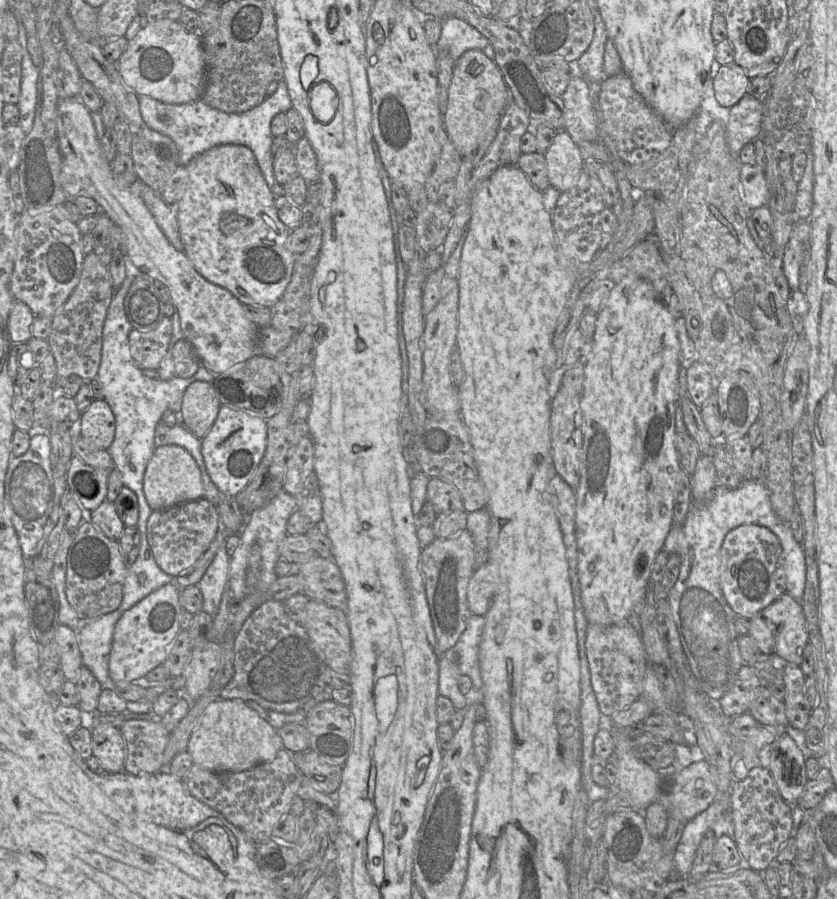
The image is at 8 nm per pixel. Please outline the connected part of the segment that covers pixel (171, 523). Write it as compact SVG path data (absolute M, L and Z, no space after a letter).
M202 498L152 510L147 521L146 535L155 562L163 572L176 577L192 566L209 548L217 532L220 531L217 506Z

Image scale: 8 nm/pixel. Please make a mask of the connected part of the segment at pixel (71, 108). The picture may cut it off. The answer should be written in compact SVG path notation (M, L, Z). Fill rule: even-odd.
M78 98L59 100L57 107L57 134L62 154L61 185L69 199L77 196L93 198L101 212L104 212L125 234L127 256L132 263L149 277L161 281L167 286L171 302L180 317L181 331L193 347L200 363L213 374L219 374L234 368L248 360L258 351L258 327L250 321L244 311L243 304L228 290L207 281L194 268L184 252L179 252L168 241L155 218L147 208L136 189L120 187L114 178L111 164L105 159L93 125L91 113Z

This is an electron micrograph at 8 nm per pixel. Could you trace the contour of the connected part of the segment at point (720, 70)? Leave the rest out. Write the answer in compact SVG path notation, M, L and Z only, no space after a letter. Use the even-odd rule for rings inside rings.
M734 62L716 65L712 80L715 99L725 108L733 107L747 94L749 80L743 69Z

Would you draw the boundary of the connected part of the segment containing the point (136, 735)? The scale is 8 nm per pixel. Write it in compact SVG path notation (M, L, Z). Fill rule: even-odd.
M127 719L119 730L127 748L123 772L140 775L164 770L164 752L170 732L159 721Z

